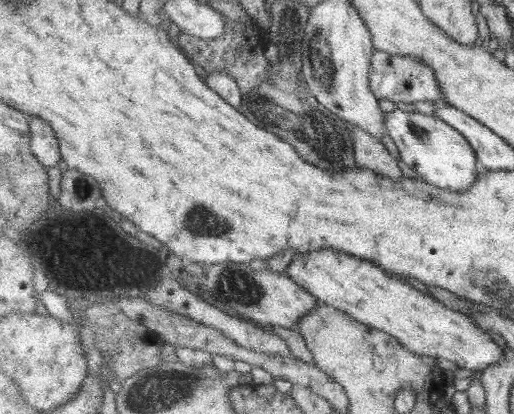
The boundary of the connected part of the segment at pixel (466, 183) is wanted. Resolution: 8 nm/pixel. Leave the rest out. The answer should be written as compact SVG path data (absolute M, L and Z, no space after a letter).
M395 108L386 114L386 127L403 162L412 167L424 181L456 192L470 189L474 186L474 181L478 181L478 176L481 176L482 167L477 152L461 131L440 117Z

